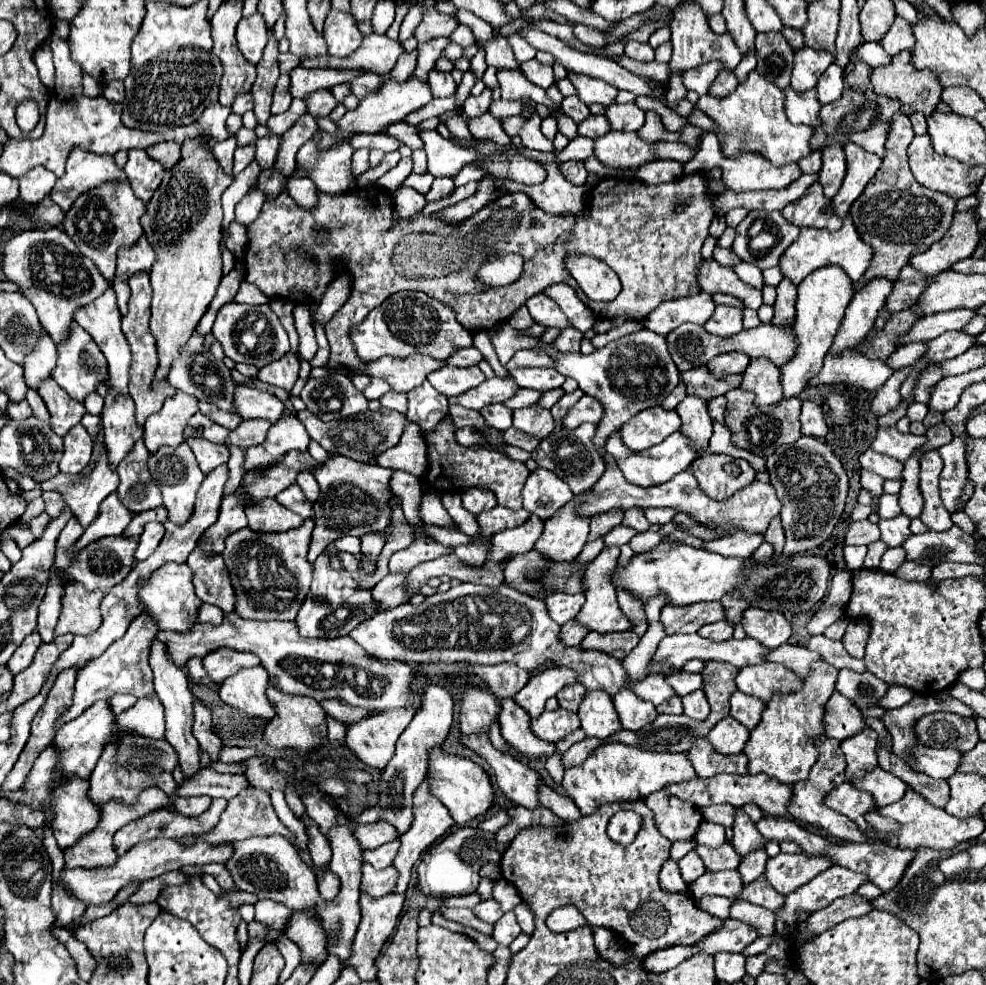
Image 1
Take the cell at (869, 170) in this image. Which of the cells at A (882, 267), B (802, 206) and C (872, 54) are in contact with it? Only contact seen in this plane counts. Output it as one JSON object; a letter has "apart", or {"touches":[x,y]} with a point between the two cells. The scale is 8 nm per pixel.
{"A":{"touches":[864,186]},"B":{"touches":[834,209]},"C":"apart"}

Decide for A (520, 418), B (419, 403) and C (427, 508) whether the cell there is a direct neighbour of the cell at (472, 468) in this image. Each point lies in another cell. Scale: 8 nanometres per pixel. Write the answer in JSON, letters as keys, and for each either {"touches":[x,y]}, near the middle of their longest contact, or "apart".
{"A":"apart","B":{"touches":[437,423]},"C":{"touches":[432,489]}}

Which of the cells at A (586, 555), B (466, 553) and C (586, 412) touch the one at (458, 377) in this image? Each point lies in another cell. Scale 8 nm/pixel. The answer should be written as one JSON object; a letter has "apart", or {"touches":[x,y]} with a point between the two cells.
{"A":"apart","B":"apart","C":"apart"}

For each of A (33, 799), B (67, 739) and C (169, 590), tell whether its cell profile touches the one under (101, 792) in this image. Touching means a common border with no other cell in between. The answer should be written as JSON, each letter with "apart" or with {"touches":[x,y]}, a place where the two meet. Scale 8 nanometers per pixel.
{"A":{"touches":[89,799]},"B":{"touches":[99,757]},"C":"apart"}

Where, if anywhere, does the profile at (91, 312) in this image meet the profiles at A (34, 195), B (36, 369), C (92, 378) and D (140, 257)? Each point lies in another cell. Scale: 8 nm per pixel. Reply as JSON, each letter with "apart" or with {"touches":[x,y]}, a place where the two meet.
{"A":"apart","B":"apart","C":{"touches":[97,346]},"D":{"touches":[116,300]}}

